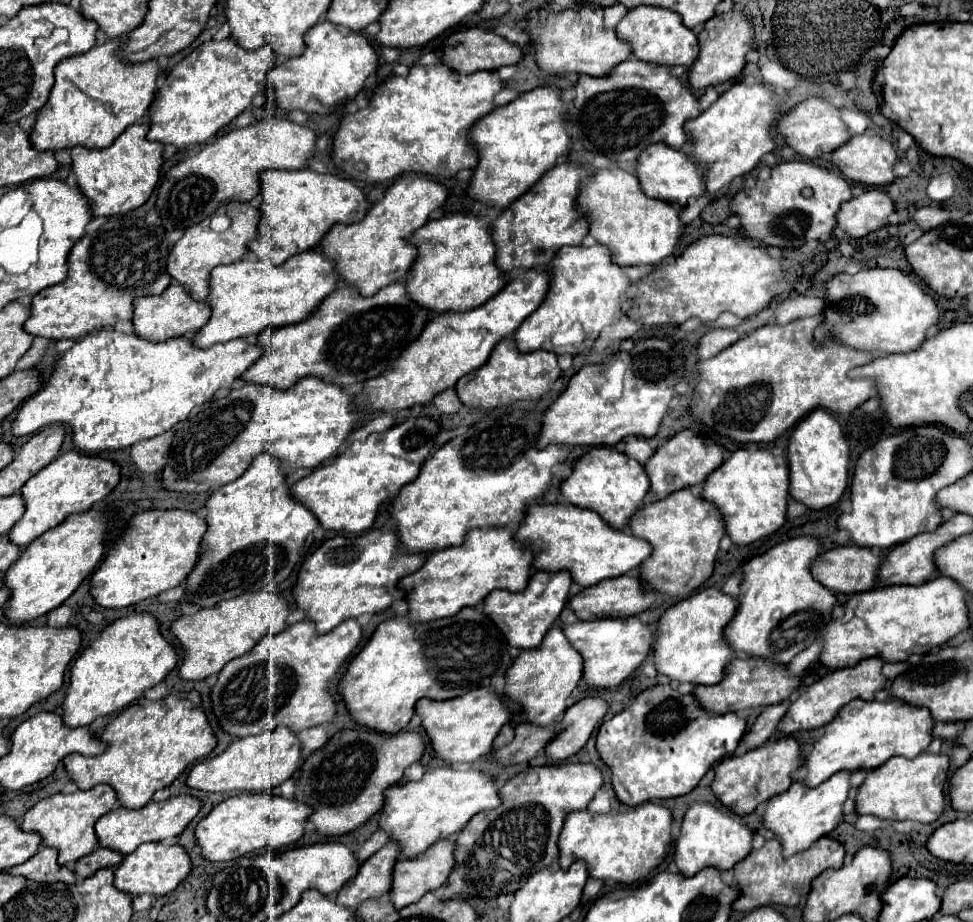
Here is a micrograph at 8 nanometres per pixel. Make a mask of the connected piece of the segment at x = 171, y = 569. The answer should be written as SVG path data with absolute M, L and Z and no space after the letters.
M150 510L132 516L104 562L92 574L90 594L100 606L124 608L176 588L196 566L204 530L204 518L188 510Z

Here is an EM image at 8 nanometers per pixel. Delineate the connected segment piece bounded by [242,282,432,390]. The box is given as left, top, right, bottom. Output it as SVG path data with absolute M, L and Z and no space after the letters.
M394 282L374 296L362 296L354 286L338 286L332 296L320 304L320 308L304 322L282 326L282 328L268 328L258 336L258 342L264 346L264 354L258 362L248 368L248 372L242 374L244 380L256 382L256 384L270 384L280 390L292 388L302 376L318 376L324 382L332 382L338 386L348 386L354 382L366 382L386 372L386 366L396 362L402 354L402 350L420 336L424 326L428 324L432 316L432 310L422 308L410 296L406 294L406 282Z

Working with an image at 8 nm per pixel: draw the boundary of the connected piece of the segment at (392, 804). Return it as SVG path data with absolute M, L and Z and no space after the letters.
M430 768L418 782L404 782L388 788L380 828L398 840L406 856L416 856L432 846L436 840L460 832L466 822L482 810L500 806L498 786L488 772L468 768Z

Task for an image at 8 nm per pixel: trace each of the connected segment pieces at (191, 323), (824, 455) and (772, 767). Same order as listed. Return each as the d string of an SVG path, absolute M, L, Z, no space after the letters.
M172 282L158 296L142 296L134 300L134 328L138 336L148 340L168 340L172 336L186 336L200 330L210 320L210 306L206 302L192 300L192 294L178 282Z
M822 408L810 412L790 436L788 464L792 498L814 510L836 504L848 486L848 462L850 450L838 420Z
M792 736L780 738L776 742L768 742L760 748L748 750L742 756L724 758L716 766L716 776L712 782L714 794L728 806L734 814L750 814L758 804L770 800L776 794L782 794L792 784L792 772L796 772L804 764L800 754L800 742Z

